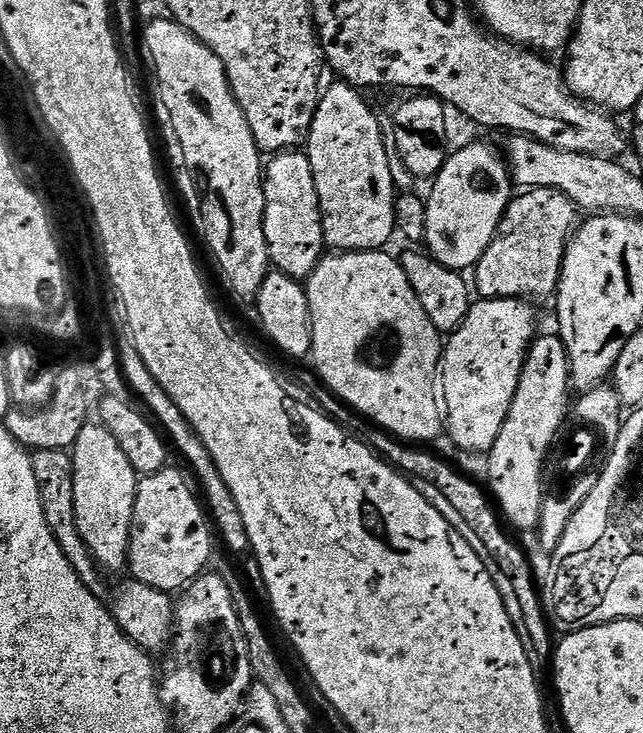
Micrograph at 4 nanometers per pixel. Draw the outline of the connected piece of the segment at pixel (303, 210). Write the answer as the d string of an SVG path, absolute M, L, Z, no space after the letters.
M307 151L277 152L263 165L264 233L268 259L277 272L301 282L320 264L326 252L322 230L322 210L318 190L314 186L314 170L310 170Z

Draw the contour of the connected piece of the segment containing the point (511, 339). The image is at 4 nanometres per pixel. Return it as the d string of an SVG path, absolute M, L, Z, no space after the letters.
M477 299L462 326L443 345L438 384L446 413L446 436L464 452L486 454L502 434L524 359L538 332L531 307L531 303L520 300Z

